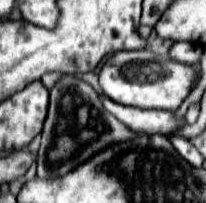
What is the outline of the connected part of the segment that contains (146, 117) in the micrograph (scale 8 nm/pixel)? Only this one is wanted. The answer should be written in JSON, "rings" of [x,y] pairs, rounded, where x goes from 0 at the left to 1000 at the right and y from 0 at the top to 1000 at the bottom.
{"rings":[[[490,478],[510,537],[529,557],[549,557],[587,606],[607,606],[626,635],[646,645],[714,645],[714,655],[820,655],[879,616],[898,616],[898,596],[859,606],[840,547],[704,547],[704,537],[646,537],[646,527],[607,527],[578,517],[519,478]]]}

